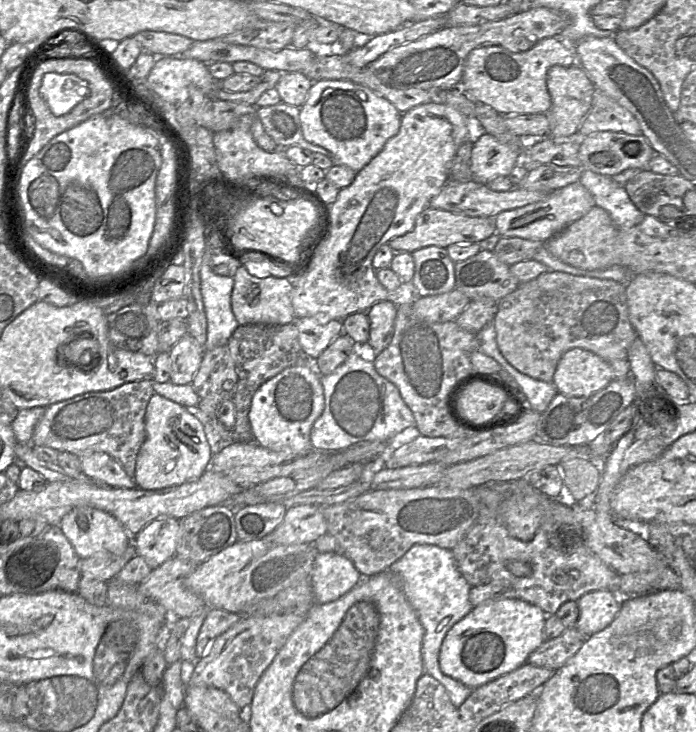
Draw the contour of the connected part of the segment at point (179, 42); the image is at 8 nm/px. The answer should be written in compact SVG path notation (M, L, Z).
M145 30L133 36L143 51L156 57L179 56L194 42L182 35Z

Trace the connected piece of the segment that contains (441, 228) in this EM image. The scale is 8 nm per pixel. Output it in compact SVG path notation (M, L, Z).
M427 207L418 215L415 225L410 232L391 239L388 245L394 252L413 253L418 249L428 246L447 248L453 244L478 243L493 234L495 234L495 223L493 218L468 217Z

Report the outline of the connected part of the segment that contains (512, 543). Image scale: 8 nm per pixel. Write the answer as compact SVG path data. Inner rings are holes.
M535 491L533 495L531 495L535 499L537 499L538 509L541 514L541 523L540 526L531 541L521 541L509 535L507 530L504 527L496 526L496 525L485 525L485 524L475 524L464 536L463 538L455 545L455 547L451 550L453 556L455 558L455 562L457 568L466 579L466 581L471 586L478 585L487 585L487 584L506 584L508 585L516 594L516 598L528 602L532 605L538 606L547 616L555 614L558 609L567 601L578 601L584 594L596 591L596 590L606 590L611 591L612 593L617 593L620 588L620 575L608 567L588 546L584 532L580 523L576 520L574 511L571 506L577 503L568 493L564 492L562 497L550 498L540 491ZM512 560L517 560L521 562L527 562L532 567L532 574L530 576L515 576L507 569L507 563Z

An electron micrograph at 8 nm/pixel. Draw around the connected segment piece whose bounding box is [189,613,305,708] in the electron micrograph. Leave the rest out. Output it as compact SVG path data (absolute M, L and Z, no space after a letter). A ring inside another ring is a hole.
M294 613L243 615L237 623L219 635L205 654L198 658L189 685L220 688L230 695L239 708L250 705L260 677L304 618L305 616Z

